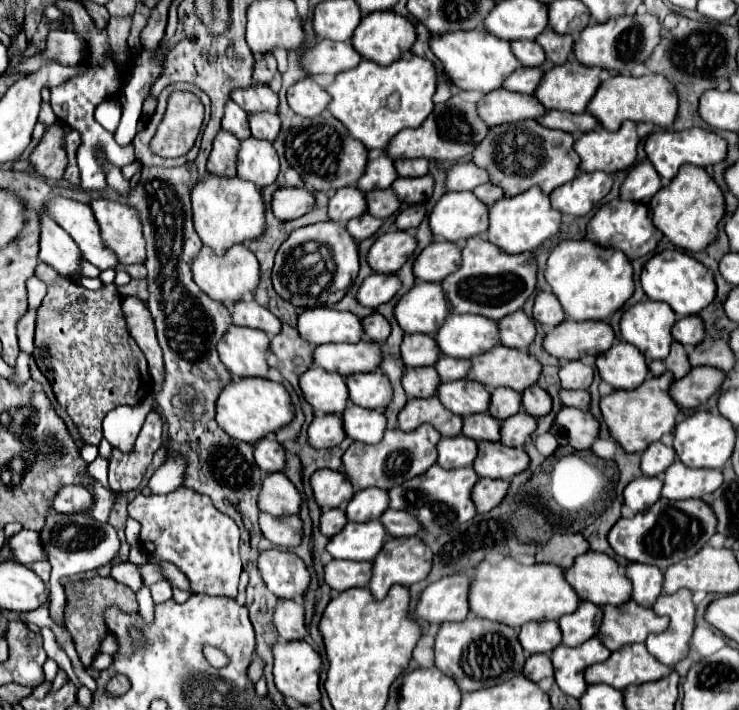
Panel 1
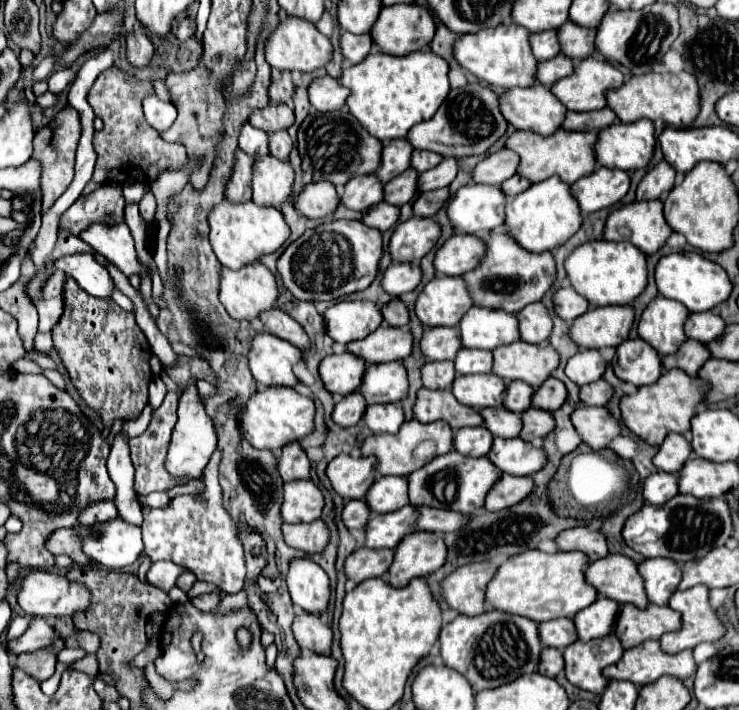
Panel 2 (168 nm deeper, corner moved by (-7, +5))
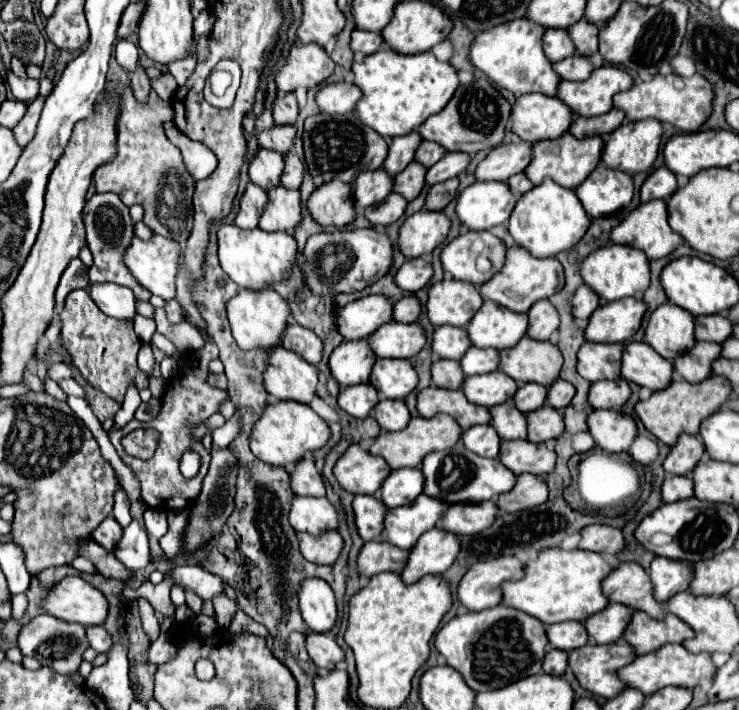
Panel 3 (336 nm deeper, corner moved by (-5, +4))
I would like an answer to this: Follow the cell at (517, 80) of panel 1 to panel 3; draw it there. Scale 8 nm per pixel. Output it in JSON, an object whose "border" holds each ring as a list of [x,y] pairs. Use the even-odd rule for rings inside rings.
{"border":[[[575,53],[575,55],[571,55],[571,57],[563,59],[563,61],[557,61],[553,65],[553,69],[561,75],[561,79],[583,81],[583,79],[587,79],[591,75],[591,71],[595,69],[595,65],[587,57]]]}

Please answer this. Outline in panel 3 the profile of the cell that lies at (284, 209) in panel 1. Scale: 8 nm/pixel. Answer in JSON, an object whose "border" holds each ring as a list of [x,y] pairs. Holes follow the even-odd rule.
{"border":[[[329,181],[317,187],[307,201],[307,209],[317,223],[337,229],[351,225],[357,215],[351,185],[341,181]]]}

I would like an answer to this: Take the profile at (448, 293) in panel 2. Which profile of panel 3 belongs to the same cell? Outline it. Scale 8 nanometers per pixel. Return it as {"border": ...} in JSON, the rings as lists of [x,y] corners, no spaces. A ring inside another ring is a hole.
{"border":[[[443,279],[429,289],[427,315],[437,325],[463,327],[481,309],[483,299],[475,285],[457,279]]]}

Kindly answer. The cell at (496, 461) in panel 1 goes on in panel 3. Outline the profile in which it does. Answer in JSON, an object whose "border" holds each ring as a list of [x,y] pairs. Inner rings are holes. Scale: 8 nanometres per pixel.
{"border":[[[503,441],[499,451],[499,461],[509,467],[515,475],[533,473],[547,475],[555,469],[557,453],[547,449],[545,443],[529,443],[529,441]]]}

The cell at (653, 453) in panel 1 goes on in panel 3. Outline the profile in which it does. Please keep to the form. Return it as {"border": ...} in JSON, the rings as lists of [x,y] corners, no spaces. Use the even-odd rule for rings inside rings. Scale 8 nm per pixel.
{"border":[[[681,435],[677,445],[671,447],[671,453],[667,455],[663,467],[673,475],[691,475],[691,469],[699,463],[703,453],[705,445],[701,443],[701,439],[693,435]]]}

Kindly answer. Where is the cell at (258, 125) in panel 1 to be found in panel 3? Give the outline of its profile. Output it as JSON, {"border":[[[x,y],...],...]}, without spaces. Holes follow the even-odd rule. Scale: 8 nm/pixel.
{"border":[[[291,151],[285,157],[285,171],[283,171],[283,177],[281,177],[281,185],[285,189],[299,189],[301,181],[303,181],[303,165],[301,165],[299,157]]]}

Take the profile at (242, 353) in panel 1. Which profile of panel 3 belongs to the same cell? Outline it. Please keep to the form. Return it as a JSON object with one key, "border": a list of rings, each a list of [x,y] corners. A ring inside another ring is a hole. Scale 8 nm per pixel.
{"border":[[[281,345],[269,351],[269,367],[265,371],[265,389],[279,401],[297,401],[309,405],[317,395],[317,369],[293,355]]]}

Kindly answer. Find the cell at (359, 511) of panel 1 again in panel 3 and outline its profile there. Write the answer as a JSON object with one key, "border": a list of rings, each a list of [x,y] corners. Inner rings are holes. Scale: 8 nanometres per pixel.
{"border":[[[409,467],[405,471],[391,471],[391,475],[381,485],[381,501],[387,507],[399,507],[401,503],[411,503],[423,493],[425,477],[419,467]]]}

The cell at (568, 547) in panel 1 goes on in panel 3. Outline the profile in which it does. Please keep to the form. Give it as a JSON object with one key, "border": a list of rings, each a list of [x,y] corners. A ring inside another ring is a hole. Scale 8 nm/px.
{"border":[[[589,525],[581,531],[579,549],[617,555],[623,551],[623,547],[625,547],[625,539],[621,529],[609,525]]]}

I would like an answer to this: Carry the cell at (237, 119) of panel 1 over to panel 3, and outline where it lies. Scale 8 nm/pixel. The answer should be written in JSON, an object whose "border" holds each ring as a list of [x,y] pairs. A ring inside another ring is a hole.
{"border":[[[261,147],[259,153],[255,155],[255,159],[249,165],[249,177],[263,191],[269,191],[269,187],[277,187],[279,185],[283,167],[285,167],[285,163],[283,163],[281,155]]]}

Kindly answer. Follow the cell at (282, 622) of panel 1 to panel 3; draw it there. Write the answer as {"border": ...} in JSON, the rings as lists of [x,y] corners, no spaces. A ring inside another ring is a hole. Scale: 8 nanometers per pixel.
{"border":[[[311,633],[307,637],[307,651],[321,671],[331,671],[337,663],[345,659],[343,649],[335,643],[333,637],[325,633]]]}

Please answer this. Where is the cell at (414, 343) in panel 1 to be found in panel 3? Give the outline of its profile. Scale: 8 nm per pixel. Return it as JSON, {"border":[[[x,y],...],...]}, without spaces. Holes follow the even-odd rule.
{"border":[[[441,325],[433,333],[433,353],[441,359],[455,359],[459,361],[461,355],[471,347],[465,327],[455,325]]]}

